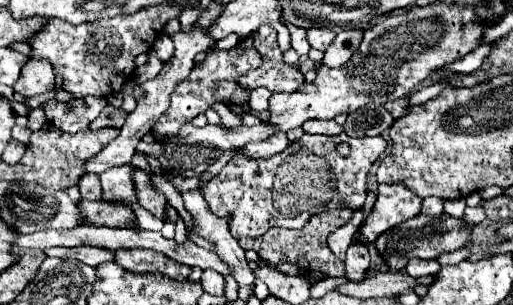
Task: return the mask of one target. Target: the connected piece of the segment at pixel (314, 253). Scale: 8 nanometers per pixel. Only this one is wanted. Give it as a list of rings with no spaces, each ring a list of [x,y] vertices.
[[[331,209],[321,215],[315,215],[309,219],[309,223],[301,231],[287,231],[287,229],[269,229],[259,239],[241,239],[243,249],[255,249],[259,257],[267,259],[271,265],[279,265],[285,261],[297,263],[305,271],[321,271],[329,277],[343,277],[345,265],[329,251],[327,247],[327,235],[345,225],[353,217],[351,209]]]

